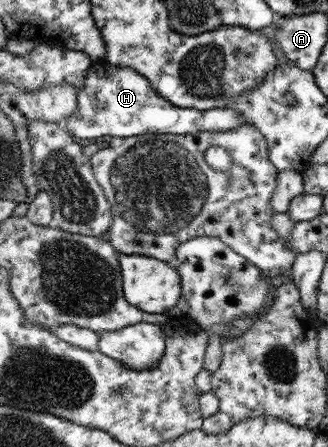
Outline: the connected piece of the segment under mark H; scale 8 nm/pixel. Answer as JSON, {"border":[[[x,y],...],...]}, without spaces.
{"border":[[[105,57],[101,59],[95,59],[93,61],[93,65],[90,67],[90,70],[87,71],[85,81],[82,83],[79,89],[77,89],[77,106],[76,110],[74,111],[74,114],[71,115],[69,118],[63,119],[63,127],[67,132],[70,133],[70,135],[74,135],[75,137],[79,137],[79,139],[95,139],[96,137],[103,137],[103,135],[109,135],[109,137],[121,137],[121,138],[130,138],[131,136],[135,135],[145,135],[145,134],[175,134],[175,135],[185,135],[185,134],[195,134],[196,131],[229,131],[231,129],[237,129],[238,127],[243,126],[244,124],[249,124],[249,123],[244,123],[244,117],[238,112],[235,111],[231,107],[225,107],[225,108],[213,108],[210,110],[205,110],[205,111],[199,111],[193,108],[183,108],[183,107],[175,107],[174,104],[169,103],[166,99],[163,99],[162,96],[159,96],[157,92],[154,90],[153,87],[150,86],[150,82],[147,81],[146,77],[143,77],[139,75],[139,73],[135,72],[135,69],[131,68],[117,68],[115,66],[111,66],[110,64],[107,64],[107,60]]]}

